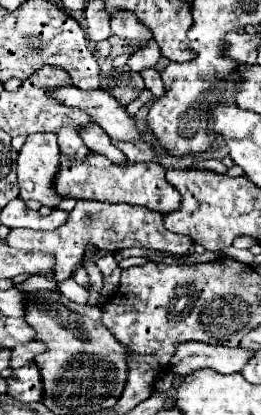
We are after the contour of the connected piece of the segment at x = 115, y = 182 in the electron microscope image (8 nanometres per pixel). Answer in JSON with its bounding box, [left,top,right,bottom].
[56,152,180,214]

